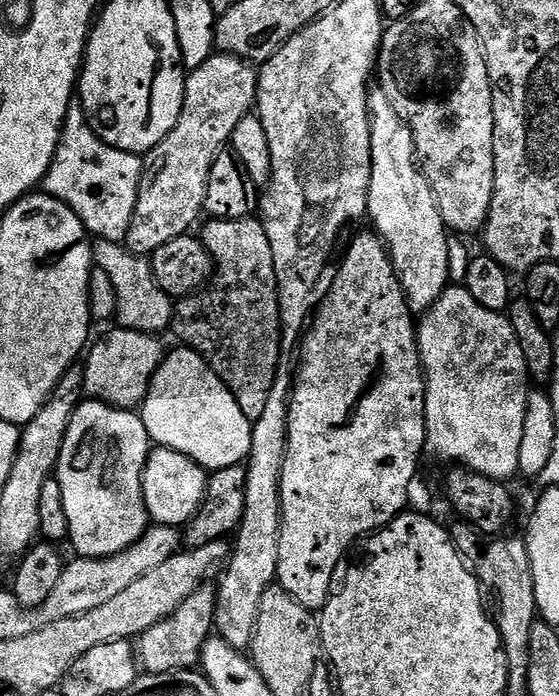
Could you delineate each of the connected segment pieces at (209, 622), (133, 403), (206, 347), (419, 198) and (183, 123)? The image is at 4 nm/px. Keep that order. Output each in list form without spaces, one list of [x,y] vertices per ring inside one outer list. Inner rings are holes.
[[[201,585],[172,616],[168,616],[139,637],[138,660],[149,675],[187,671],[201,661],[200,652],[215,627],[216,591],[209,586]]]
[[[113,327],[109,336],[104,336],[100,341],[91,345],[87,353],[88,365],[83,365],[84,392],[91,399],[104,400],[107,404],[112,404],[116,408],[135,409],[143,405],[144,398],[148,394],[148,388],[152,384],[152,379],[157,368],[164,362],[166,348],[160,345],[161,337],[150,332],[135,332],[129,328]]]
[[[209,219],[207,223],[204,234],[202,233],[202,241],[212,257],[214,275],[205,287],[181,299],[175,305],[170,332],[180,339],[181,345],[191,348],[208,363],[214,375],[228,387],[230,394],[234,394],[234,402],[238,402],[242,414],[246,414],[248,420],[255,422],[262,418],[262,413],[266,410],[266,401],[270,399],[270,390],[274,386],[274,378],[282,368],[280,307],[278,278],[274,270],[274,250],[270,250],[270,238],[266,238],[266,230],[259,219]]]
[[[376,90],[368,97],[368,117],[370,118],[370,148],[372,150],[372,173],[370,174],[370,190],[368,191],[367,219],[372,220],[371,227],[388,249],[388,257],[400,275],[400,284],[404,292],[437,292],[442,295],[450,287],[450,254],[448,253],[449,233],[442,214],[436,205],[436,196],[432,192],[428,180],[418,167],[416,147],[412,141],[410,130],[402,118],[390,106],[386,94]]]
[[[214,54],[206,62],[202,62],[202,66],[191,69],[187,73],[184,82],[184,105],[180,111],[180,117],[178,122],[174,126],[174,130],[170,130],[170,134],[166,134],[166,138],[157,148],[153,148],[151,152],[147,153],[144,160],[144,177],[140,183],[140,193],[138,194],[138,206],[134,210],[134,218],[132,219],[132,225],[128,231],[128,238],[126,241],[126,247],[128,251],[132,252],[136,256],[151,257],[160,246],[164,246],[167,243],[173,242],[174,239],[179,236],[189,235],[193,231],[192,227],[196,224],[196,219],[202,216],[204,212],[204,199],[206,198],[206,186],[208,185],[208,179],[210,178],[210,170],[212,164],[216,161],[217,156],[221,152],[225,151],[226,145],[231,141],[234,134],[234,126],[238,126],[238,122],[242,122],[242,118],[246,118],[255,109],[256,106],[256,91],[258,90],[258,72],[255,67],[247,60],[240,60],[237,56],[226,56],[223,54]]]

